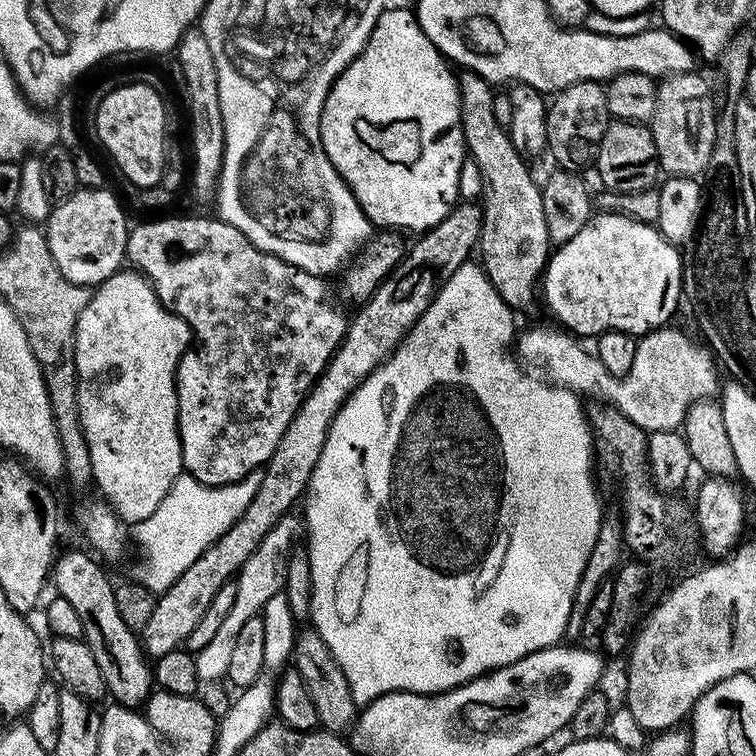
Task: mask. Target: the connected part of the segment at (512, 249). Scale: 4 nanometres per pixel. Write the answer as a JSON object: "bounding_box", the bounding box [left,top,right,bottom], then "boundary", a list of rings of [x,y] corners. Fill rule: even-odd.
{"bounding_box":[459,70,550,310],"boundary":[[[467,70],[459,73],[460,109],[462,110],[462,132],[467,155],[478,166],[478,174],[482,174],[484,191],[482,193],[483,216],[478,243],[479,263],[482,265],[489,282],[498,290],[505,304],[513,310],[528,308],[538,300],[538,285],[541,283],[544,267],[548,264],[550,241],[546,230],[546,214],[542,214],[541,185],[536,184],[532,172],[527,168],[525,157],[512,144],[507,128],[502,127],[494,114],[494,98],[497,93],[493,85],[478,74]]]}

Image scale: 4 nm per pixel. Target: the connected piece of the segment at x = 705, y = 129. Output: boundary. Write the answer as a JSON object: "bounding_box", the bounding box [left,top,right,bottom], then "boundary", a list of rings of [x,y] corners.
{"bounding_box":[650,70,718,177],"boundary":[[[693,70],[677,76],[665,76],[658,84],[658,110],[654,110],[650,127],[654,134],[656,160],[668,176],[699,177],[710,162],[710,150],[714,150],[718,96],[708,89],[707,82],[698,73],[699,71]]]}

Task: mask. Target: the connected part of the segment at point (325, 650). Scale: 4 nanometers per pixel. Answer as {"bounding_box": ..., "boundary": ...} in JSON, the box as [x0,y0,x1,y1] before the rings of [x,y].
{"bounding_box":[291,626,358,733],"boundary":[[[311,626],[304,627],[301,627],[296,634],[291,667],[302,678],[302,686],[306,686],[310,702],[314,702],[314,714],[318,714],[319,727],[325,732],[347,733],[358,715],[358,705],[346,682],[346,674],[342,674],[338,658],[330,654],[330,646],[322,642],[322,634],[318,634]]]}

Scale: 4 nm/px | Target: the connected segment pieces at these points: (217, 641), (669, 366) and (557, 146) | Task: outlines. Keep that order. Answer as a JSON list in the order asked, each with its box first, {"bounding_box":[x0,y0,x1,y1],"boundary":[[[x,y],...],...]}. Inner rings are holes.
[{"bounding_box":[195,514,306,683],"boundary":[[[289,514],[282,517],[274,526],[274,530],[270,530],[270,534],[266,534],[266,538],[262,538],[262,542],[258,542],[258,550],[254,550],[254,554],[250,554],[250,558],[240,567],[240,571],[234,578],[236,586],[234,603],[230,606],[225,621],[221,623],[221,629],[217,629],[217,633],[214,634],[209,645],[195,653],[195,665],[201,683],[217,683],[227,677],[231,654],[235,649],[235,640],[238,638],[239,631],[250,618],[260,615],[266,602],[270,602],[270,598],[274,598],[274,594],[284,591],[286,562],[290,558],[294,545],[299,541],[296,539],[299,536],[301,539],[305,528],[306,525],[299,515]]]},{"bounding_box":[514,326,718,433],"boundary":[[[673,326],[655,328],[637,339],[634,362],[625,376],[610,374],[610,370],[606,370],[606,366],[602,366],[589,349],[587,352],[582,345],[575,344],[580,342],[574,339],[573,333],[551,327],[528,328],[521,336],[519,333],[514,344],[519,363],[529,369],[537,368],[532,370],[558,388],[566,388],[581,397],[603,398],[647,433],[679,429],[692,404],[717,395],[718,368],[713,357],[699,343],[696,345],[686,333]]]},{"bounding_box":[546,81,610,173],"boundary":[[[601,81],[574,82],[551,97],[546,118],[547,155],[557,160],[566,172],[583,173],[596,162],[598,146],[602,146],[602,134],[610,122],[608,114],[608,90]]]}]

